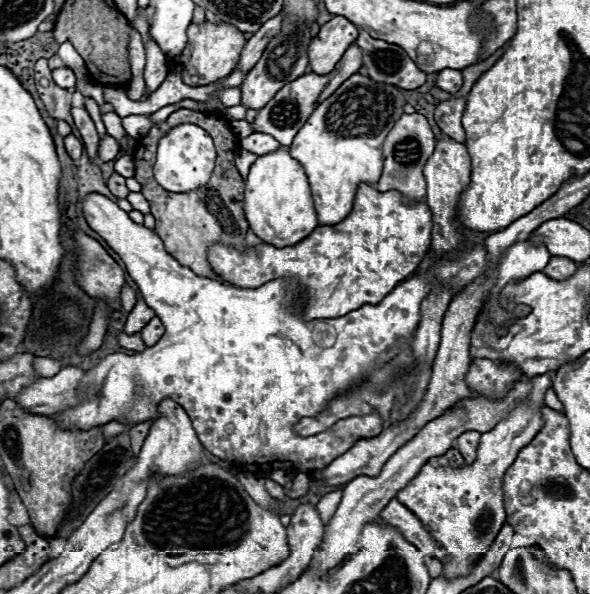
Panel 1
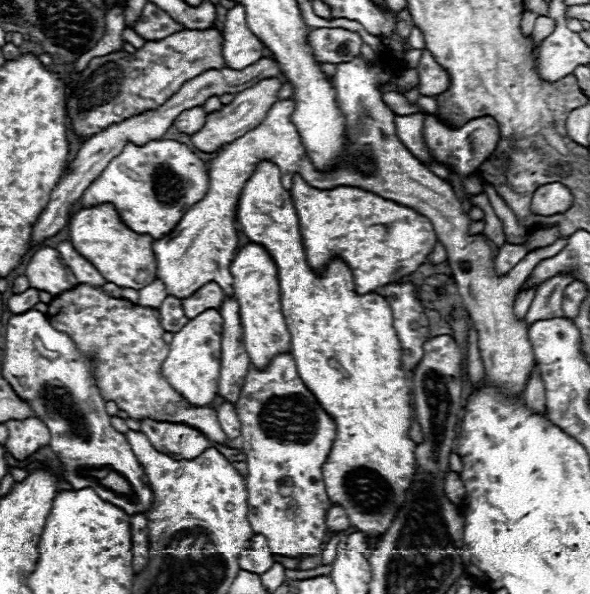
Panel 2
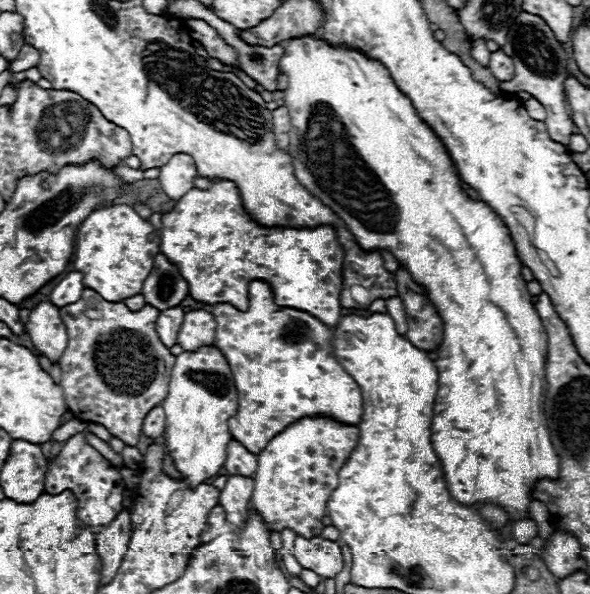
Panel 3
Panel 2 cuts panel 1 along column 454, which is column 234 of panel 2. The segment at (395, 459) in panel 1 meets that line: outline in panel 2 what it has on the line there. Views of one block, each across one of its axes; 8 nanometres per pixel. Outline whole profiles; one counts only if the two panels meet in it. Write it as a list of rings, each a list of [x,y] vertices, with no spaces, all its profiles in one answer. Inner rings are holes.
[[[224,402],[224,404],[218,408],[218,422],[220,422],[220,428],[224,430],[224,434],[226,434],[230,440],[234,440],[234,438],[240,436],[240,422],[238,422],[234,404]]]

